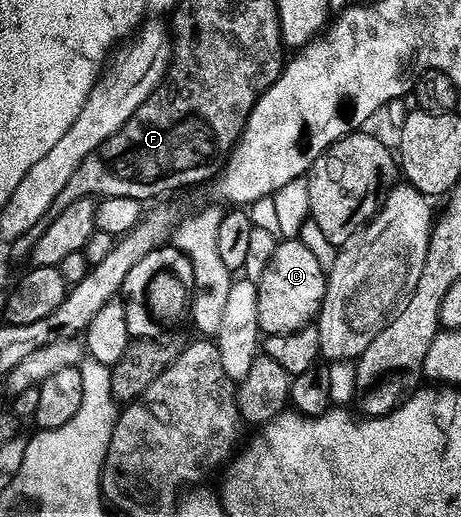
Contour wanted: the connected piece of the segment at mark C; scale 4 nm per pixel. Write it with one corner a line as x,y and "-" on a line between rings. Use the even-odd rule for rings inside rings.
297,237
280,240
267,265
263,277
256,279
257,320
265,335
291,333
300,327
310,326
316,320
324,300
326,268
321,267
314,253

